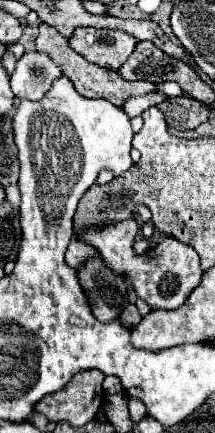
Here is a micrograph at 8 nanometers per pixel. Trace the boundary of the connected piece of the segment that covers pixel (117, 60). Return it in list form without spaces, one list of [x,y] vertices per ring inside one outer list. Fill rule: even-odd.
[[[77,28],[69,38],[69,46],[85,60],[111,70],[123,66],[123,62],[133,54],[135,44],[137,40],[123,30]]]

